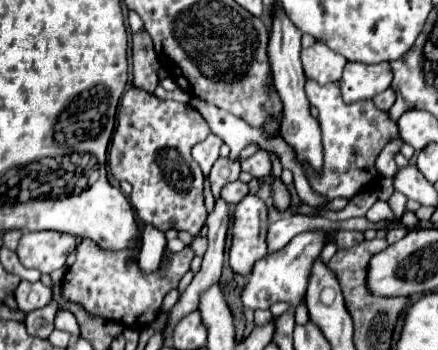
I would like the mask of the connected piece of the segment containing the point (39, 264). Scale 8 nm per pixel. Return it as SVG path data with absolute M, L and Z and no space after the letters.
M23 232L17 246L17 256L25 268L51 274L53 270L65 266L65 258L75 248L75 244L75 236L65 232Z

